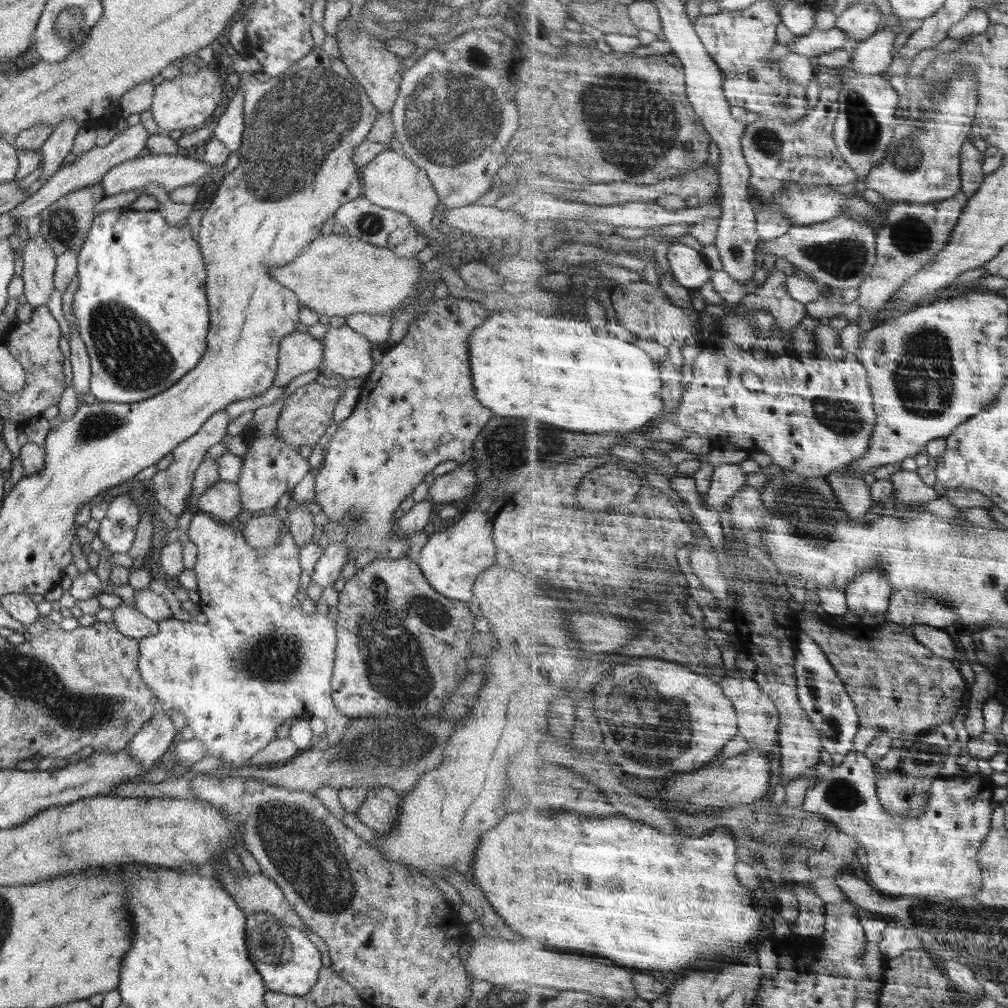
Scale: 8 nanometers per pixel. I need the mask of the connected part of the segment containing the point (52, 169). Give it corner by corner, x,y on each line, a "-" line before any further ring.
64,118
50,133
46,142
41,146
43,153
43,167
40,182
44,185
50,176
63,166
63,160
72,152
74,140
79,131
80,124
70,118

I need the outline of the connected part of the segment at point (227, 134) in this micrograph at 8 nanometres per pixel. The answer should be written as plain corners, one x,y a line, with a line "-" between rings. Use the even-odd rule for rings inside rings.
240,85
236,88
236,95
226,108
226,112
216,120
213,132
213,136
222,141
222,144
230,150
232,157
236,152
239,152
242,135
246,128
243,122
243,99
244,86

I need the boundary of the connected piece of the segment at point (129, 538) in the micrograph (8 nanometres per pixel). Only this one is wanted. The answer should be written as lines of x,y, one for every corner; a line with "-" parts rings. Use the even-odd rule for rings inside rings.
130,493
109,499
106,516
100,521
98,536
111,553
128,552
138,530
140,512

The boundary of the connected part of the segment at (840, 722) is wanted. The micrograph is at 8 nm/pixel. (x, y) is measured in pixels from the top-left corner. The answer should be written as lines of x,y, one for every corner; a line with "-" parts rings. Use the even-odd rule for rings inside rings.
802,632
798,635
797,675
801,703
813,718
814,725
821,730
825,750
831,754
836,765
841,765
853,752
855,741
861,732
861,715
857,703
851,697
846,683
830,662
829,655
822,650
821,643

